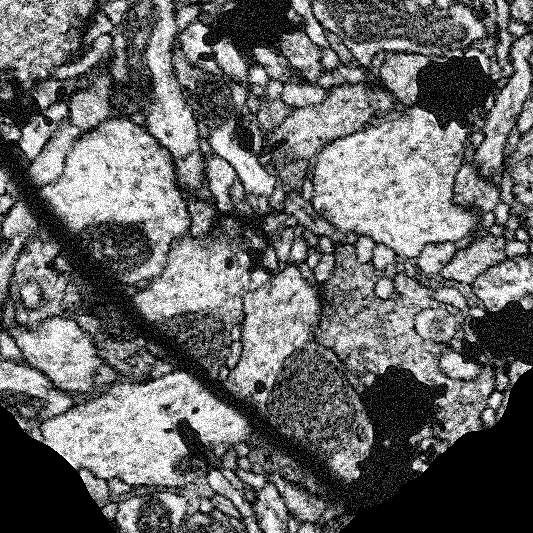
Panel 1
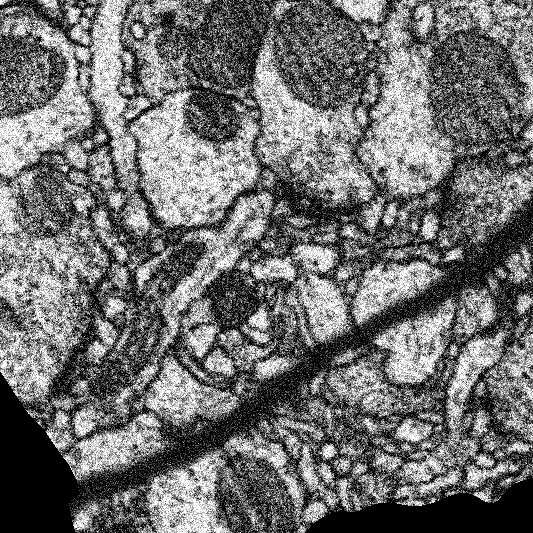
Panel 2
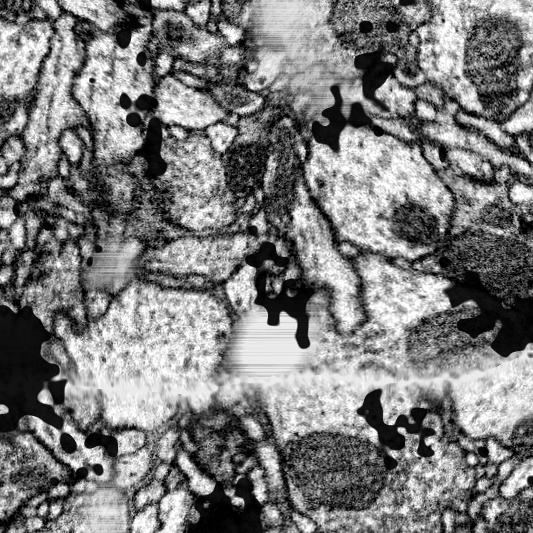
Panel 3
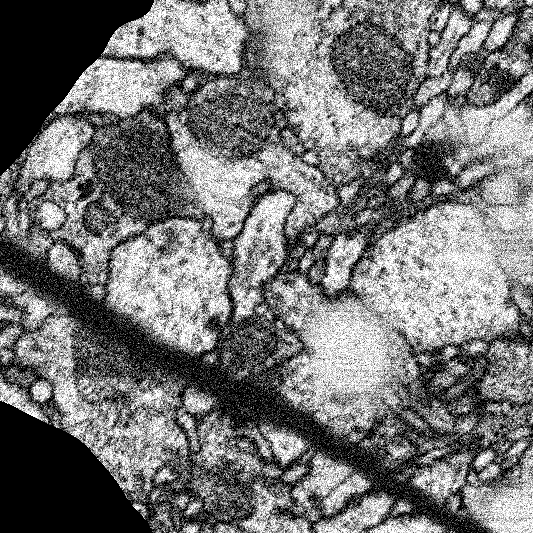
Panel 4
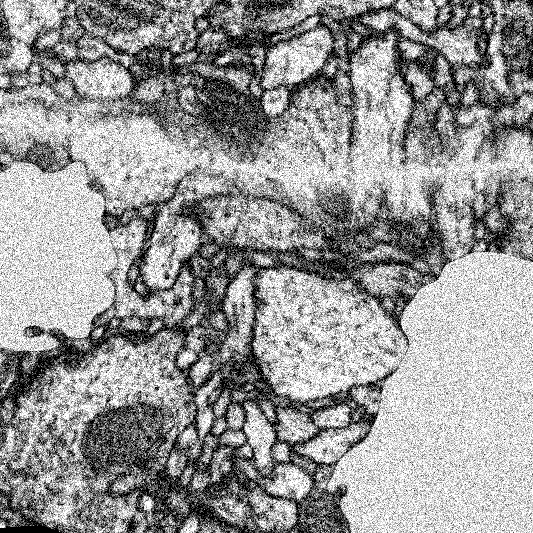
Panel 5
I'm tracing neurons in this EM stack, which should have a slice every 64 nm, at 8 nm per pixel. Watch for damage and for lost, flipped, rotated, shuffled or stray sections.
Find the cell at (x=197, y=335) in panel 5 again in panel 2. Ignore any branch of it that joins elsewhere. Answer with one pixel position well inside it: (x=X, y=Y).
(x=368, y=217)

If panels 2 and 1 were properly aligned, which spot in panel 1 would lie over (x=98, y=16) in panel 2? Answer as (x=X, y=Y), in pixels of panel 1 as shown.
(x=3, y=237)

